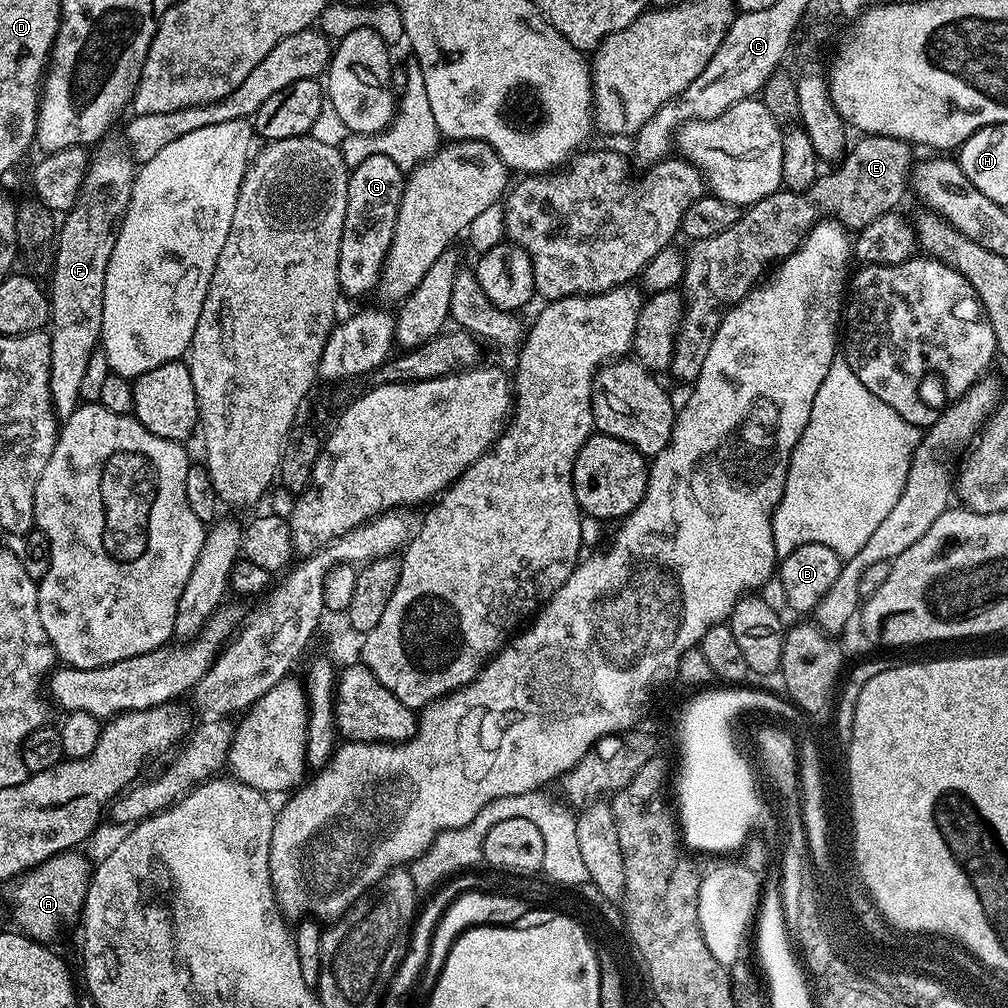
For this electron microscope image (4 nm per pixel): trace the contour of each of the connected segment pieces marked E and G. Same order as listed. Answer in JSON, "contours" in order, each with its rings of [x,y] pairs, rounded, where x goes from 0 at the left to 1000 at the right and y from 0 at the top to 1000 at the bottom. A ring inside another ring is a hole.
{"contours":[[[[857,133],[852,138],[849,148],[847,143],[836,156],[830,171],[818,170],[799,190],[775,188],[756,196],[723,227],[689,239],[688,246],[682,247],[677,279],[679,315],[671,331],[665,362],[665,369],[673,376],[690,378],[722,307],[751,285],[767,263],[787,254],[814,215],[828,215],[838,226],[852,228],[867,220],[867,216],[894,205],[893,197],[903,187],[906,144],[883,135]]],[[[373,153],[346,170],[343,216],[339,220],[335,256],[335,280],[342,295],[361,294],[368,286],[370,289],[376,283],[381,269],[381,257],[385,255],[395,220],[402,178],[403,171],[383,153]]]]}

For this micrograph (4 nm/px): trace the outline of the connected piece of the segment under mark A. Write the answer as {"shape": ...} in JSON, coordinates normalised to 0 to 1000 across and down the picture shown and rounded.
{"shape":[[[79,843],[60,845],[7,878],[8,897],[12,900],[12,913],[16,916],[13,918],[24,928],[41,935],[52,935],[74,909],[76,912],[82,906],[92,858],[87,857],[81,846]]]}

